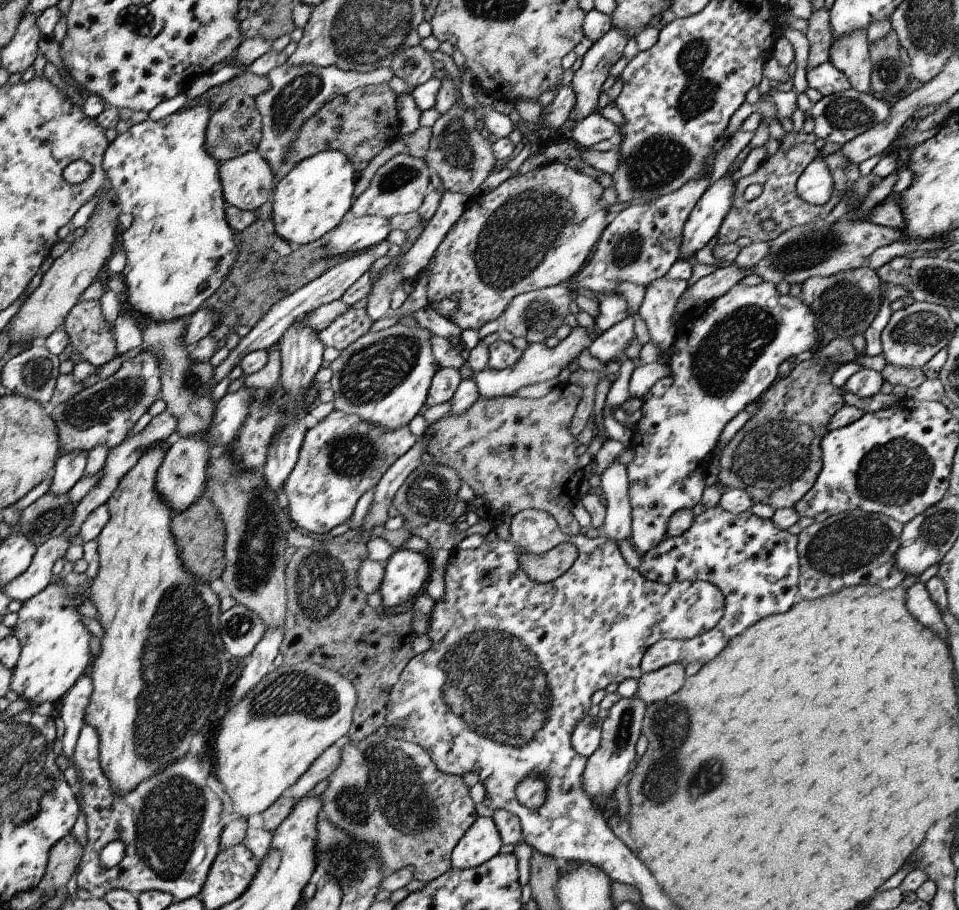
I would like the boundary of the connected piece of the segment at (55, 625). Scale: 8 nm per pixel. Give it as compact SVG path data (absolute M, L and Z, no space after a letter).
M54 579L42 592L24 602L14 627L21 642L21 656L12 670L10 690L27 700L34 710L44 702L58 702L89 671L93 662L90 641L93 635L82 624L79 612L82 598L68 600L66 587Z

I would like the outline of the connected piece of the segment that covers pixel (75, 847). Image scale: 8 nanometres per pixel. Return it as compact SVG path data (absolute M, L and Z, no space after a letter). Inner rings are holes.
M74 835L61 838L50 852L45 876L42 877L41 884L37 886L37 889L46 893L66 885L84 856L82 846Z

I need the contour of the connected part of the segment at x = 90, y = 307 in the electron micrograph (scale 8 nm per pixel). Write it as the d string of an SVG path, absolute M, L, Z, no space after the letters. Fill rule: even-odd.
M83 301L74 306L72 312L66 317L62 328L68 334L70 344L78 350L78 356L87 360L90 364L98 367L98 364L105 364L117 356L117 342L113 334L113 328L104 322L100 301Z

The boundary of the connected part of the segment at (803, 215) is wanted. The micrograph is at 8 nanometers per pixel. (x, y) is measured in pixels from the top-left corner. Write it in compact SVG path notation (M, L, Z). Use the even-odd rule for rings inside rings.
M803 142L792 146L787 152L778 150L772 156L768 158L766 156L764 162L750 175L745 177L736 176L736 180L733 182L735 195L730 210L726 213L725 219L719 228L717 234L719 238L718 243L735 243L738 238L748 236L749 226L758 226L757 242L769 242L784 231L790 230L790 228L826 218L848 189L846 166L850 160L847 160L847 156L844 156L844 153L840 150L827 156L825 162L831 172L834 183L832 194L823 205L810 204L803 198L800 198L800 195L797 193L797 180L808 164L818 156L818 153L819 149L814 144ZM750 184L760 184L762 186L762 193L752 201L744 198L744 190ZM768 218L772 218L776 222L776 226L770 231L762 229L762 222L768 220Z

